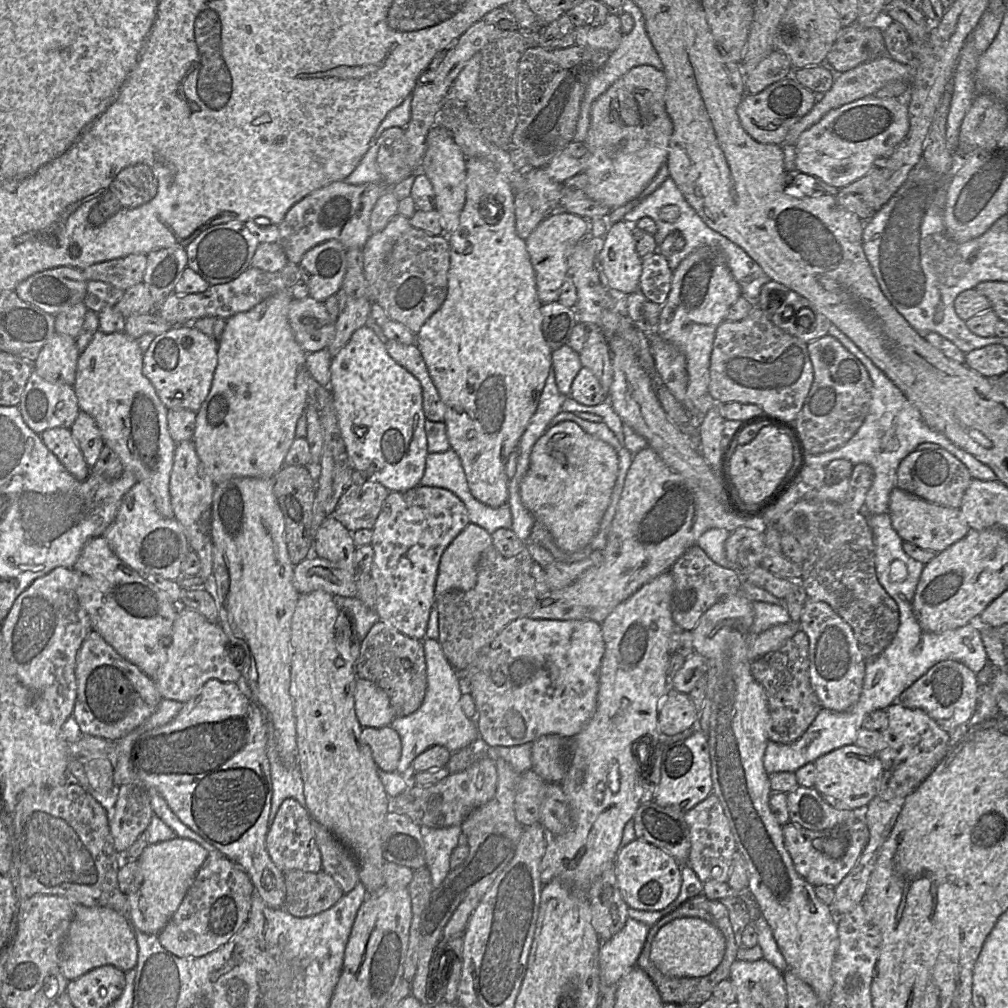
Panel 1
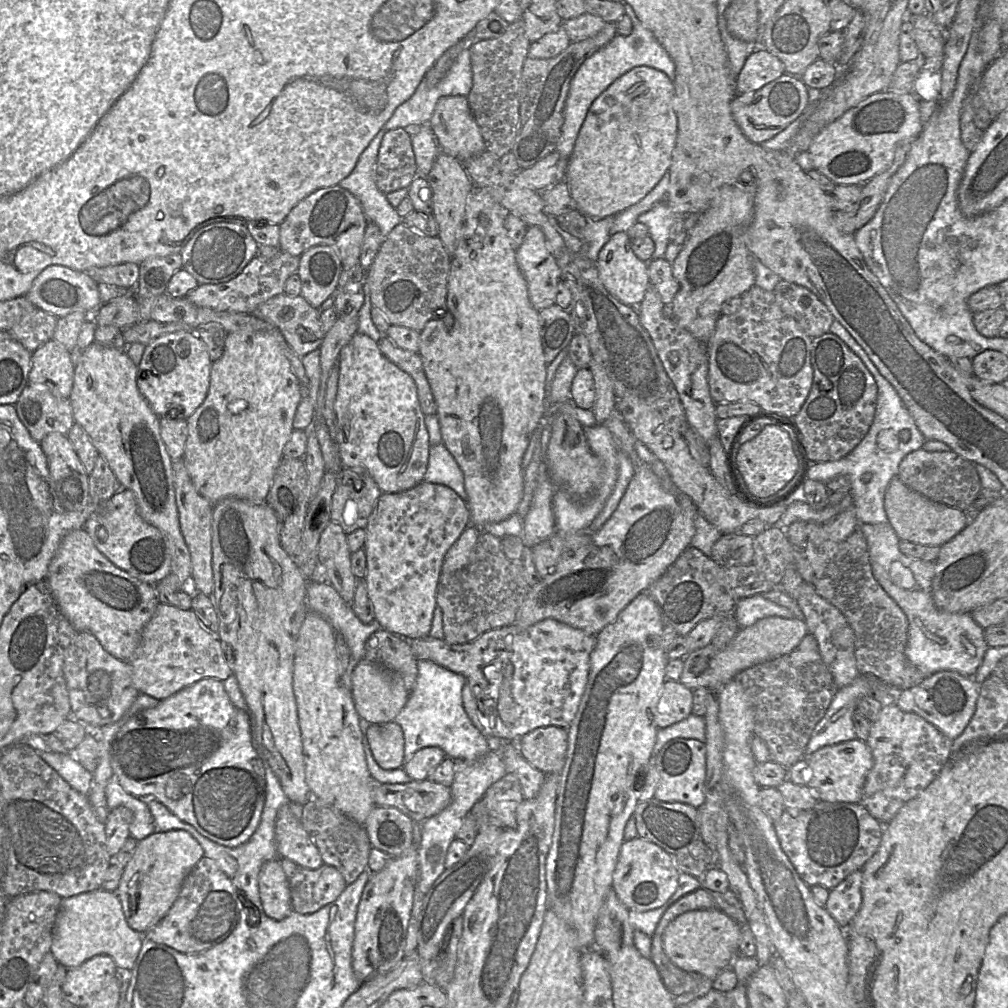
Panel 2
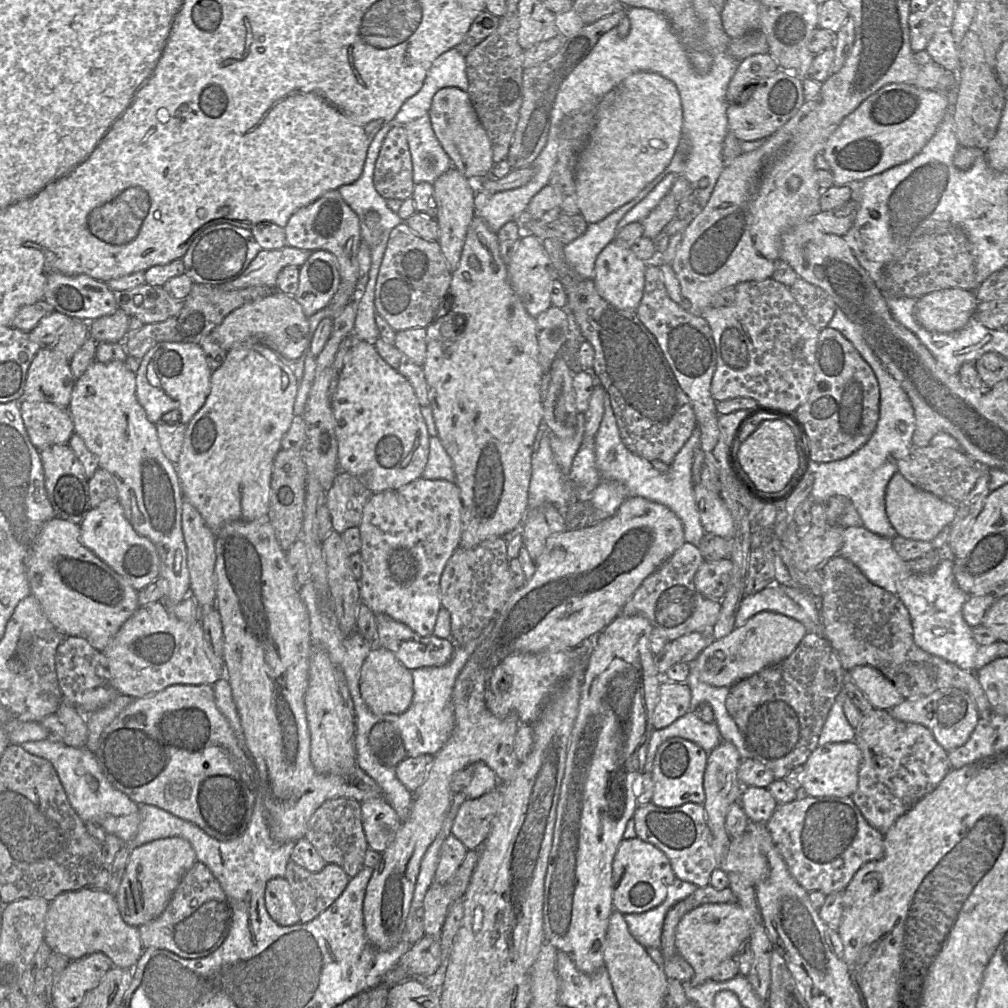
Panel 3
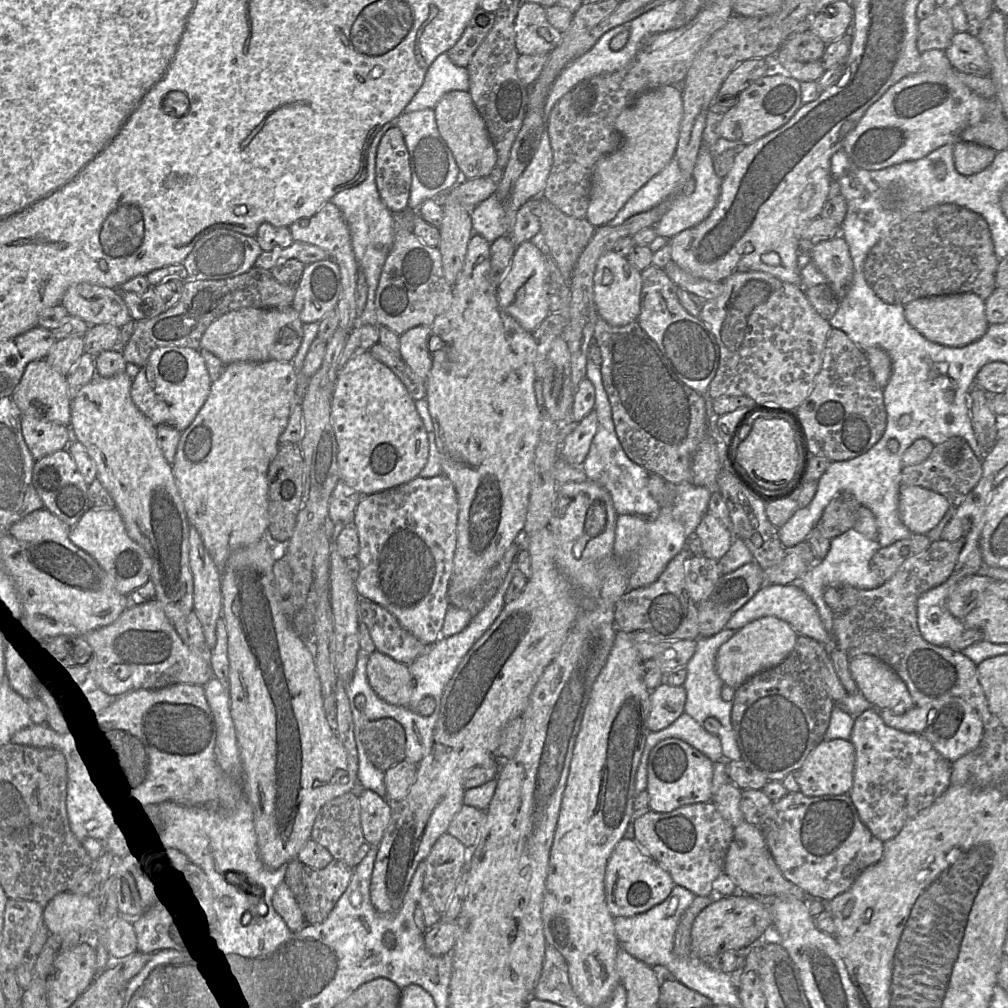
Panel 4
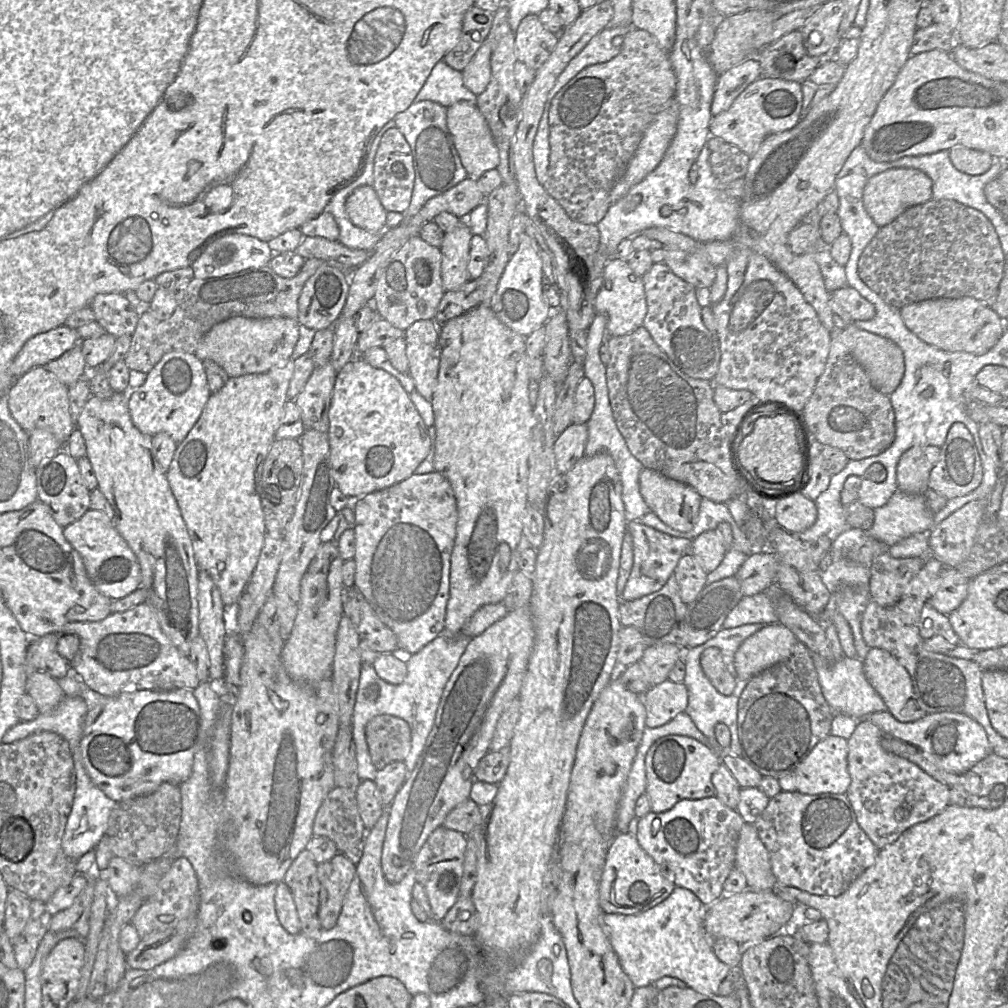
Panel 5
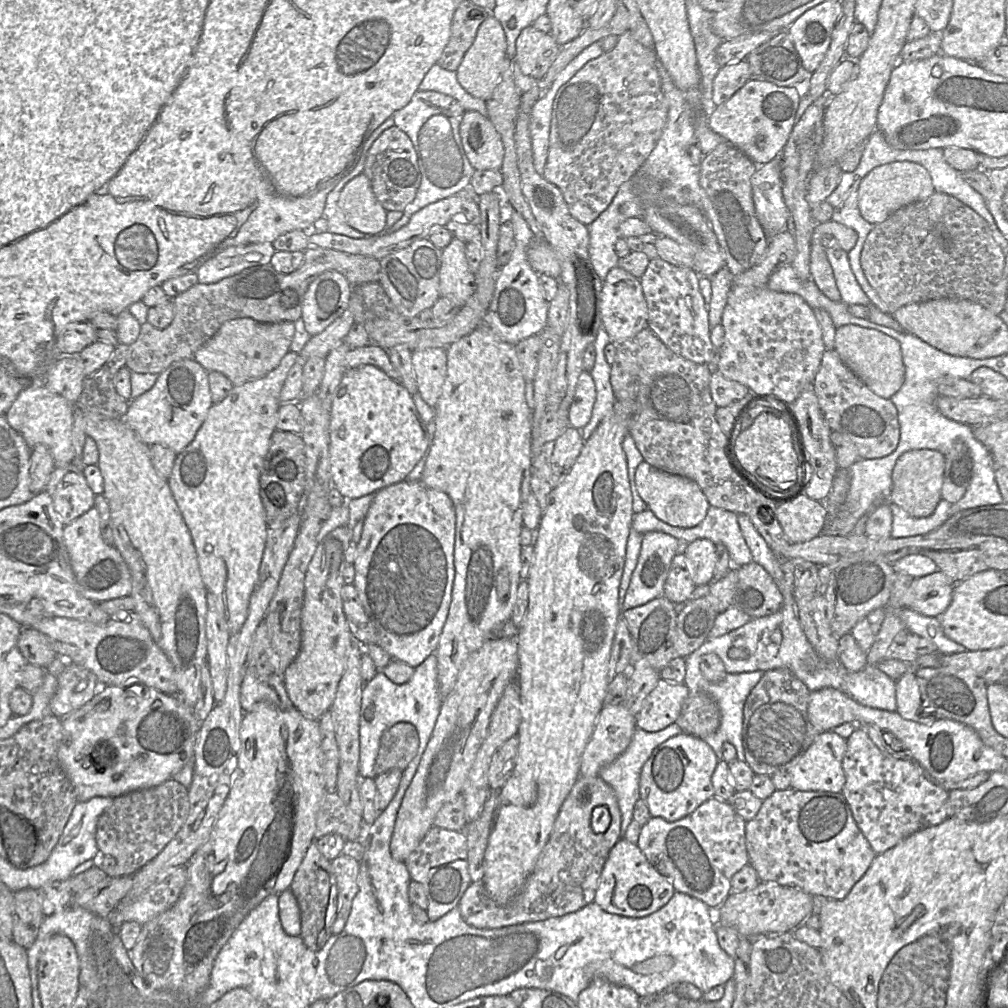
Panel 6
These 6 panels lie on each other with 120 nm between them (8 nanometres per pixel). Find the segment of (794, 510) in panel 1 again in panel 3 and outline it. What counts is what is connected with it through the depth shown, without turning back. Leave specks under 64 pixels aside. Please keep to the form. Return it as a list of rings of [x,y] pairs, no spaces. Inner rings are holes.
[[[839,554],[821,566],[821,574],[821,633],[836,651],[846,672],[862,665],[876,668],[894,684],[905,699],[927,696],[942,688],[956,687],[971,696],[979,715],[982,711],[990,711],[990,704],[975,671],[963,670],[953,663],[923,651],[915,644],[910,614],[896,595],[870,582],[855,564]]]

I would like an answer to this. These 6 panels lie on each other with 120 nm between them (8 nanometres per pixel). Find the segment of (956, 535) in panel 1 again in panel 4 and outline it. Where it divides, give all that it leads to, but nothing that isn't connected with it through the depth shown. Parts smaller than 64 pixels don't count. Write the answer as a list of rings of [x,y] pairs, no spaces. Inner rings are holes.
[[[902,484],[899,492],[899,516],[914,535],[926,535],[938,525],[951,503],[932,490]]]

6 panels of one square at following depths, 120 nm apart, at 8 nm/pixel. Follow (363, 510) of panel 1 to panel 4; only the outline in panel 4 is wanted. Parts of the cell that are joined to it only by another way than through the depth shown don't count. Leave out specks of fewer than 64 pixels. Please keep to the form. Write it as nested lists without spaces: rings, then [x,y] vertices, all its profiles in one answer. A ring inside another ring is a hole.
[[[341,479],[335,485],[328,503],[328,518],[334,523],[353,524],[356,506],[362,495],[349,488]]]

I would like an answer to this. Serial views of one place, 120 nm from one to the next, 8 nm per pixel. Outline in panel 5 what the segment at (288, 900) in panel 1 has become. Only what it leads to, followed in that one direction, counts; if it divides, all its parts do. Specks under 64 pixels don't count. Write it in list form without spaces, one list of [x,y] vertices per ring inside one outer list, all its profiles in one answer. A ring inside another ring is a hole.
[[[343,853],[337,854],[329,862],[318,864],[317,876],[321,884],[319,921],[324,930],[330,930],[337,923],[344,898],[355,876],[356,866]]]

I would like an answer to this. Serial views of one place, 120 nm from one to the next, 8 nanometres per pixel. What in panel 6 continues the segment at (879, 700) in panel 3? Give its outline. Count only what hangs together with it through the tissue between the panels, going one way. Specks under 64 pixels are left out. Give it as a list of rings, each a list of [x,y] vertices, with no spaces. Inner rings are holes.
[[[908,671],[895,681],[896,711],[901,717],[920,724],[931,725],[936,718],[925,712],[918,682],[912,671]]]

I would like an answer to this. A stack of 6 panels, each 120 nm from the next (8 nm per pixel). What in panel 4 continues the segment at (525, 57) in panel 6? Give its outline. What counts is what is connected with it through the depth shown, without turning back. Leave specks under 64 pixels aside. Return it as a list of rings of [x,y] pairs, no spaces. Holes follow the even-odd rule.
[[[521,3],[515,19],[516,50],[519,55],[549,54],[563,34],[547,20],[545,8],[537,3]]]

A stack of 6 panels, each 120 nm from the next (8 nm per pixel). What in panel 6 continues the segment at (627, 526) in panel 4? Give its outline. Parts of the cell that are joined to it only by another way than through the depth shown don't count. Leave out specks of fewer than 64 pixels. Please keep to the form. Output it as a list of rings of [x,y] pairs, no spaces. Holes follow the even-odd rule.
[[[660,531],[642,536],[641,549],[623,601],[623,609],[646,604],[663,595],[673,557],[680,540]]]

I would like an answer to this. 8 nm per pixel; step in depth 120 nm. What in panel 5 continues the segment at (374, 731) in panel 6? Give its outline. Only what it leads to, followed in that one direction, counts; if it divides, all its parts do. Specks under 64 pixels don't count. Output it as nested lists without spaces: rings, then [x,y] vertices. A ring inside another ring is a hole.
[[[440,634],[420,651],[409,656],[399,647],[392,654],[399,658],[406,658],[407,663],[407,676],[399,685],[389,684],[380,679],[371,665],[362,665],[351,725],[356,746],[357,773],[361,781],[375,781],[377,776],[378,770],[372,763],[365,738],[365,727],[372,718],[382,714],[402,718],[409,724],[412,745],[410,753],[403,762],[407,766],[408,774],[414,770],[416,761],[421,755],[434,725],[444,687],[471,640],[472,638],[466,635]],[[373,684],[380,687],[379,695],[375,700],[369,698],[369,687]]]

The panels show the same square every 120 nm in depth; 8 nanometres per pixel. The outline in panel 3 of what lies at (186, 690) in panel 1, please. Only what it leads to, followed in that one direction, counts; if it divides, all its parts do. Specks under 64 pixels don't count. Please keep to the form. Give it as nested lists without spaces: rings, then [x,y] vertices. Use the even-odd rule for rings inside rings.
[[[160,601],[139,606],[102,653],[108,660],[112,680],[119,694],[133,698],[147,697],[175,684],[213,685],[226,675],[223,656],[217,656],[210,649],[204,639],[200,620],[178,620],[170,614],[164,602]]]

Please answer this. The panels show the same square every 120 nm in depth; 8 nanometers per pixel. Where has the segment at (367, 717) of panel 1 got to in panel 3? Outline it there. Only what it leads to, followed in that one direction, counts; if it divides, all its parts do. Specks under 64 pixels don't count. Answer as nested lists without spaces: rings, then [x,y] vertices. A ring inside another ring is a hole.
[[[375,645],[365,658],[359,678],[361,698],[368,709],[376,715],[401,714],[413,698],[412,673],[402,665],[388,649]]]

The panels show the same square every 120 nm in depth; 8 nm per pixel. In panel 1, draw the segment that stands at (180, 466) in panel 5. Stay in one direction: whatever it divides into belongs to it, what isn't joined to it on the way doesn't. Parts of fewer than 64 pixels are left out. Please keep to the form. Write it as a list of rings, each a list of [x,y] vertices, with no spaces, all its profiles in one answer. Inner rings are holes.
[[[291,289],[279,291],[247,312],[226,321],[218,343],[218,364],[209,394],[197,412],[193,442],[206,474],[215,485],[232,478],[274,478],[295,439],[296,424],[307,401],[306,355],[288,321]]]

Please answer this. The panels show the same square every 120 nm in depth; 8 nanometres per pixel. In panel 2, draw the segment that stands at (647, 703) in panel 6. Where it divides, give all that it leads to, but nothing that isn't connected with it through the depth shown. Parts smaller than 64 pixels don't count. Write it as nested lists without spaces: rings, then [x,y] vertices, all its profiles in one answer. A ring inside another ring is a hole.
[[[666,680],[660,694],[656,723],[659,729],[668,728],[688,718],[693,712],[693,690],[686,687],[680,681]]]

